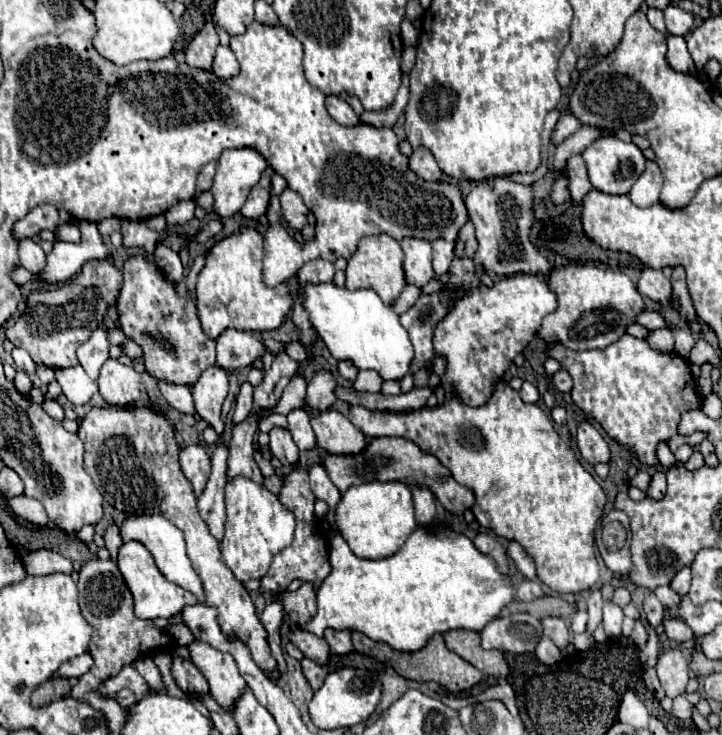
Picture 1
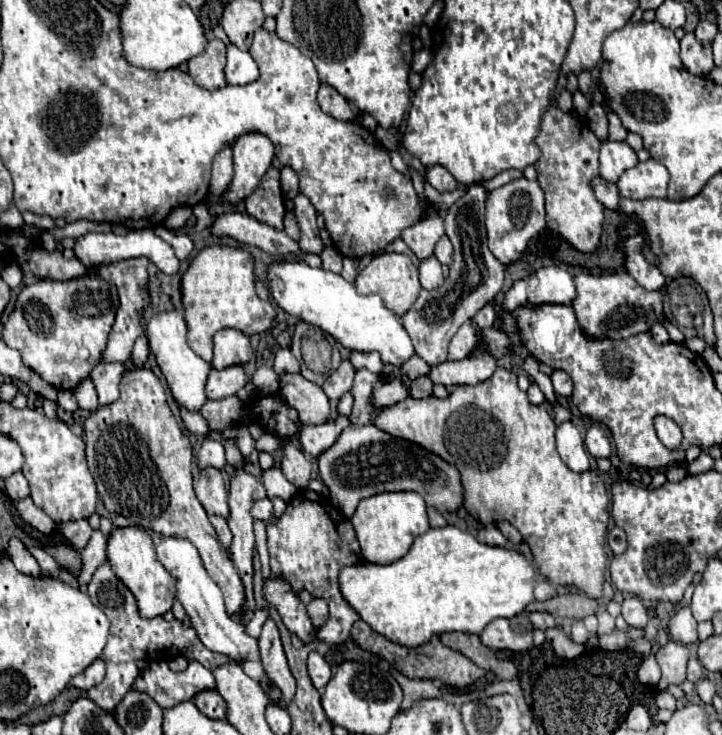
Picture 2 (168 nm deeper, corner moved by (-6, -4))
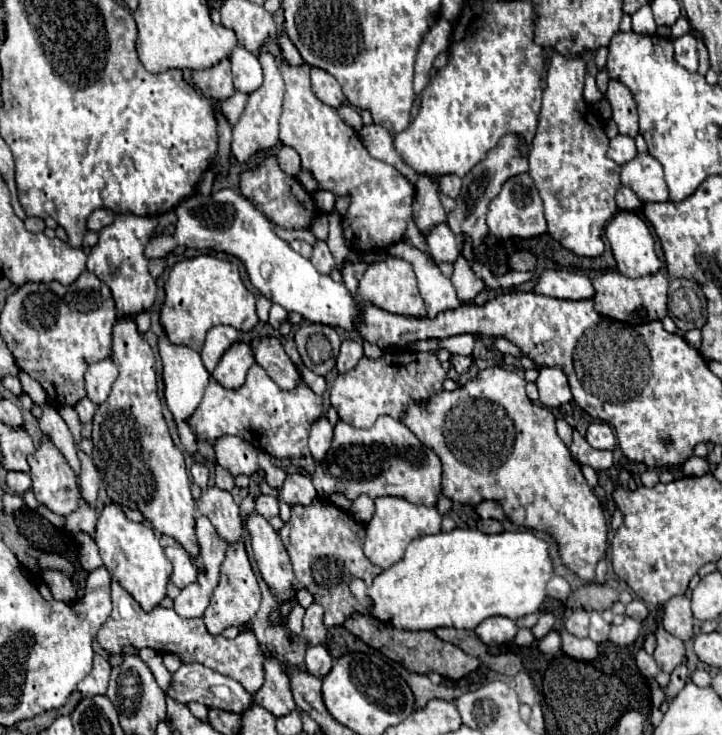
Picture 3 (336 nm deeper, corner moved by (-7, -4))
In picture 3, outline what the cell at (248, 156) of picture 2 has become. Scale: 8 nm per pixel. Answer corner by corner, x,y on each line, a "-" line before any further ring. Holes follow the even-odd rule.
261,51
257,53
257,59
263,67
263,85
253,91
249,95
245,113
241,115
241,119
235,123
233,127
233,155
237,157
237,161
247,161
251,155
259,153
259,151
269,151
273,145
277,145
277,135
279,135
279,115
281,115
281,105
283,105
283,93
285,93
285,85
283,85
283,77
279,73
279,65
273,53
269,51

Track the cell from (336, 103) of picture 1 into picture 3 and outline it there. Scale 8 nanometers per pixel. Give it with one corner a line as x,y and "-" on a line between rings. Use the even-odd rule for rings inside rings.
311,67
311,87
313,93
331,107
339,107
345,101
345,95
337,79
319,67

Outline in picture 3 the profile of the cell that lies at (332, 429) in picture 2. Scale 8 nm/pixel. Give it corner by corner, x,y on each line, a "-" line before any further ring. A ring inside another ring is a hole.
321,417
311,427
311,433
309,433
309,449
311,449
313,459
323,461
327,449
331,447
331,439
333,439
333,427
329,425
329,421
325,417

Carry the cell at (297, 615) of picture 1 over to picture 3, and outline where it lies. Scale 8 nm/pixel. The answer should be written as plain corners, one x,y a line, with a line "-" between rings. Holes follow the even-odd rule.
311,603
311,607
305,613
305,619
303,619
303,637
307,639
309,645
325,643
327,627
323,625
323,607
317,605
317,603

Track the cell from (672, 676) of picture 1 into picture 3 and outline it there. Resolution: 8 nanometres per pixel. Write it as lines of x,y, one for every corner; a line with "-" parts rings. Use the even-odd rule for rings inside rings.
657,627
655,639
657,639
657,647
655,647
653,657
661,671
671,673
677,665
681,665
685,661
685,645
681,639
673,637
663,627

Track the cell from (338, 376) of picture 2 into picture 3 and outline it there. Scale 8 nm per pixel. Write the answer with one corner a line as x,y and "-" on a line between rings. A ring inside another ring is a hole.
353,339
343,341
339,357
337,357
337,371
345,373
345,371
353,369
361,357
363,357
363,345
361,343
357,343

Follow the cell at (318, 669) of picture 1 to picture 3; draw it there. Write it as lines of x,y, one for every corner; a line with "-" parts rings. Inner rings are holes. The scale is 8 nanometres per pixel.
313,645
313,647
307,649
305,667
311,675
323,679
331,671
331,665
333,665
333,659
331,659
329,651
323,645

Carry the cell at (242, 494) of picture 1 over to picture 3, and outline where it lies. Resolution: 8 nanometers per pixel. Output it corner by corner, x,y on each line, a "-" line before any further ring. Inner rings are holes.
259,495
255,501
255,511
259,515
263,515
265,519
271,519
271,517
279,515
279,501
271,495

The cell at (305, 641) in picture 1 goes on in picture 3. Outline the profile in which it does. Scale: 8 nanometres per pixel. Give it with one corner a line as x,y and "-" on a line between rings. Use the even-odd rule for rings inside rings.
251,513
245,517
245,527
249,531
251,547
253,547
253,557
257,561
259,573
263,581
269,585
277,601
293,599
295,589
291,587
291,561
289,553
279,539
277,531
269,525
269,521
257,513

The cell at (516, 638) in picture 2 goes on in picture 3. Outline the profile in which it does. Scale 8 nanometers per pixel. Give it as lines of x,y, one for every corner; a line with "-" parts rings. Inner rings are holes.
489,617
475,627
475,633
483,643
507,643
515,637
517,625
507,617

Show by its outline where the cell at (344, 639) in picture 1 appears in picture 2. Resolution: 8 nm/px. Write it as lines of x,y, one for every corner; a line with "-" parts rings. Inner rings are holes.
300,491
286,507
284,515
278,523
270,523
266,527
268,535
268,549
270,549
270,567
272,579
282,577
294,591
302,587
310,591
314,597
322,597
328,601
330,617
322,629
318,629
318,639
334,645
344,645
350,639
350,629
358,615
354,609
342,599
338,591
338,571
346,565
362,563
362,553
350,525
348,517
342,517
338,509
330,503
328,497
316,491
-
302,585
302,587
300,587

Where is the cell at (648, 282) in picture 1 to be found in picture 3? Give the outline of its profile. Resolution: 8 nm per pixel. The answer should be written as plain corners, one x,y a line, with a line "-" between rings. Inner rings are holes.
619,211
605,229
619,273
643,277
657,273
663,263
653,251
653,235
643,217
633,211

